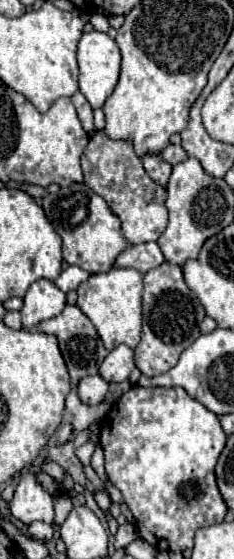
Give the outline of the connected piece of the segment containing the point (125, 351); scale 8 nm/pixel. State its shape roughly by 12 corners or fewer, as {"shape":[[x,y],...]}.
{"shape":[[117,345],[101,363],[105,381],[125,381],[135,367],[133,349]]}

